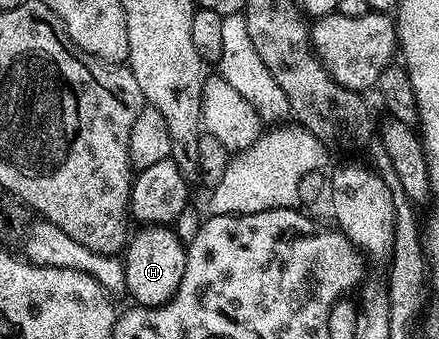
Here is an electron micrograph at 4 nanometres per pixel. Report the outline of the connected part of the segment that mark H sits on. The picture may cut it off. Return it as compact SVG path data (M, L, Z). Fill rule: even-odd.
M149 226L134 239L131 238L124 248L126 255L125 294L131 295L133 302L140 307L159 307L174 296L180 281L184 277L186 248L183 240L173 235L167 226Z

